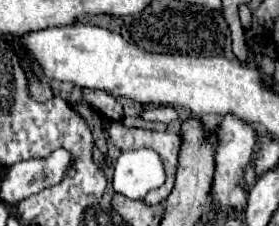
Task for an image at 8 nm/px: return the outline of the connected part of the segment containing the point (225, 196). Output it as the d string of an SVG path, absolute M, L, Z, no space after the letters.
M227 114L223 118L223 122L217 128L217 136L219 136L219 144L215 148L215 178L213 178L213 198L215 202L219 202L223 208L231 208L231 210L239 210L245 206L247 194L241 188L241 178L243 178L243 168L249 164L257 134L255 128L245 122L239 120L235 114Z

